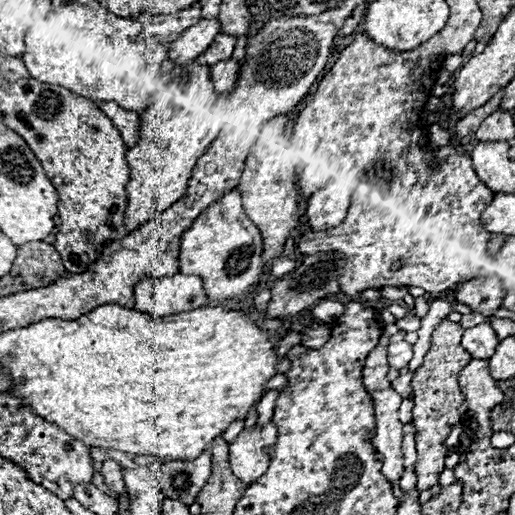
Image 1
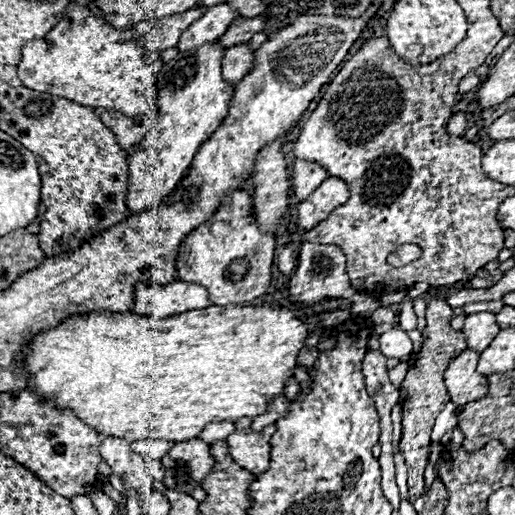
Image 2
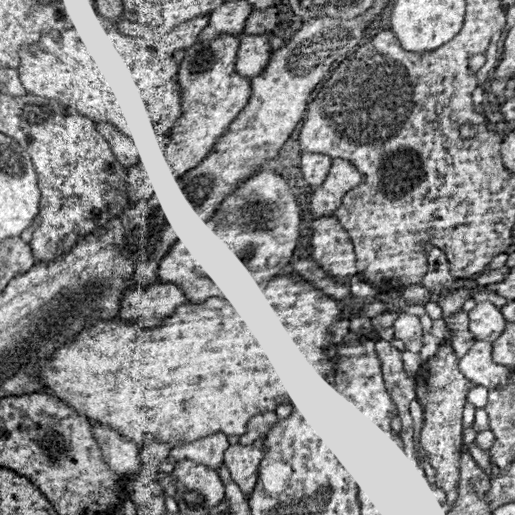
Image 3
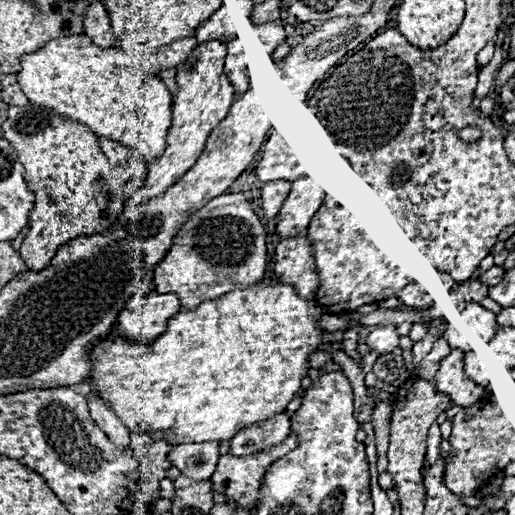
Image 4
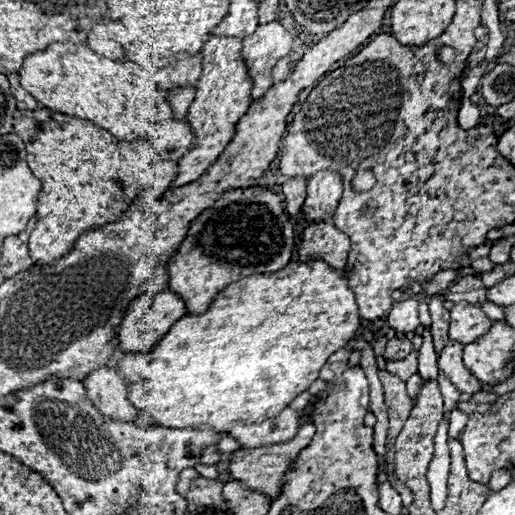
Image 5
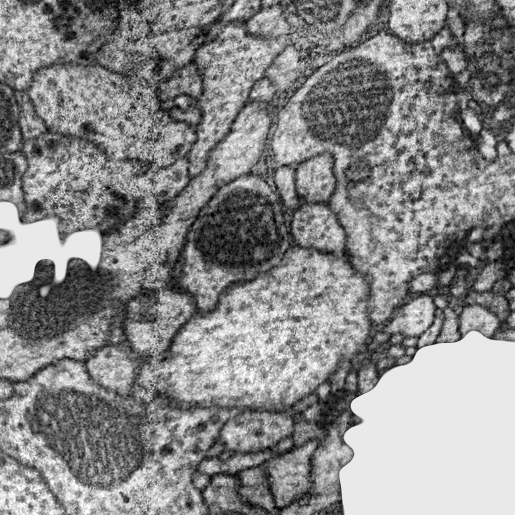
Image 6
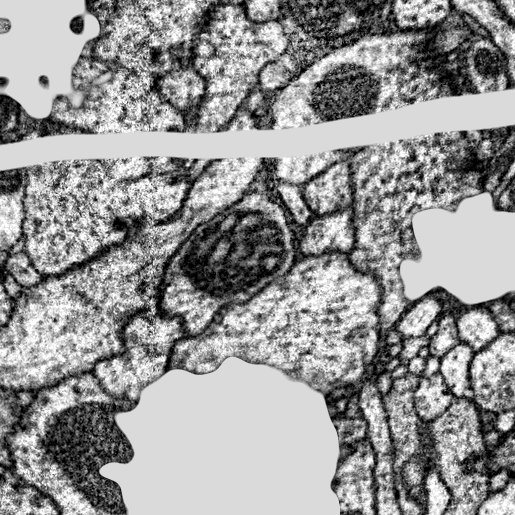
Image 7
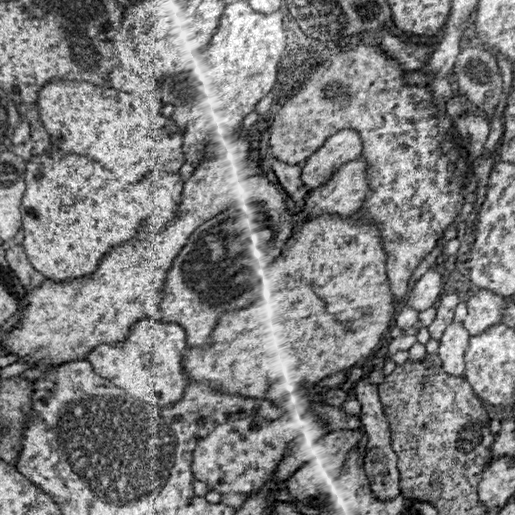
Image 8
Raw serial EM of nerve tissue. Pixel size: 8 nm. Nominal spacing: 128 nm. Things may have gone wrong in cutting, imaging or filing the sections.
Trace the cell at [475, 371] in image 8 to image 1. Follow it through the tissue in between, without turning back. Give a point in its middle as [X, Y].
[513, 353]

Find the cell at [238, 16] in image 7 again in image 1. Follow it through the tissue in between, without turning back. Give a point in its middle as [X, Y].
[185, 121]

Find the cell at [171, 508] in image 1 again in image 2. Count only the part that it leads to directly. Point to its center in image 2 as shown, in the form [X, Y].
[185, 509]

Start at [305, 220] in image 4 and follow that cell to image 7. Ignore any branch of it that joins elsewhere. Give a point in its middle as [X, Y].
[333, 190]

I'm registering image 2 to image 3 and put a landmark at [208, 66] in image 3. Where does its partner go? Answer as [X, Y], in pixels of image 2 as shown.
[198, 68]

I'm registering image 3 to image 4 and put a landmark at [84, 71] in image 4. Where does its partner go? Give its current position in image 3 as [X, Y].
[82, 72]

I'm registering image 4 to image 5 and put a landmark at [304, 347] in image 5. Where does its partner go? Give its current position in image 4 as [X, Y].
[283, 364]

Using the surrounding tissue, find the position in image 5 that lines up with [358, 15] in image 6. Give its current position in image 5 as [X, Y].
[360, 20]

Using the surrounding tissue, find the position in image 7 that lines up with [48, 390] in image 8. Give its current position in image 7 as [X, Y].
[48, 401]

